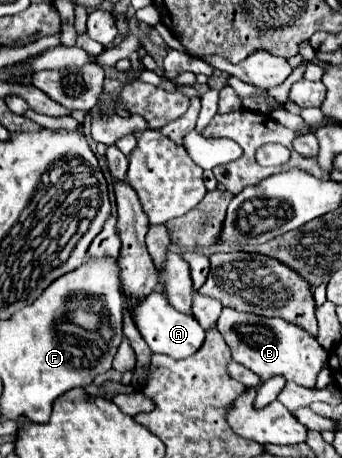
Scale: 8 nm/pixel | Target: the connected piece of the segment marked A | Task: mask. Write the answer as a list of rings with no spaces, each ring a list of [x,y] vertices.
[[[120,289],[120,295],[122,295],[122,305],[124,309],[132,315],[142,339],[148,343],[148,347],[152,349],[152,353],[166,353],[174,359],[182,359],[182,357],[190,357],[194,355],[194,351],[198,351],[198,347],[202,345],[204,341],[204,329],[200,327],[198,319],[190,313],[180,313],[176,311],[164,293],[158,293],[158,291],[152,291],[150,295],[142,297],[142,299],[134,299],[130,295],[126,295],[122,289]]]

